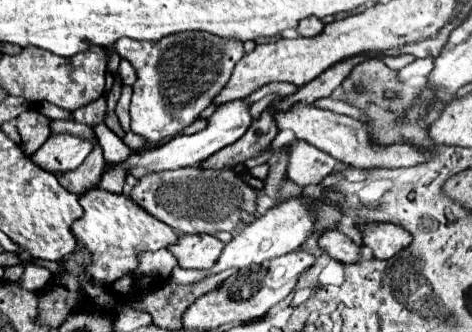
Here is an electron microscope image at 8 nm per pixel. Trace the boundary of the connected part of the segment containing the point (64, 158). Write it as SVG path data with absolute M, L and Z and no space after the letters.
M53 134L33 156L31 160L49 170L49 172L65 172L77 168L85 156L93 150L95 140L79 138L73 134Z

